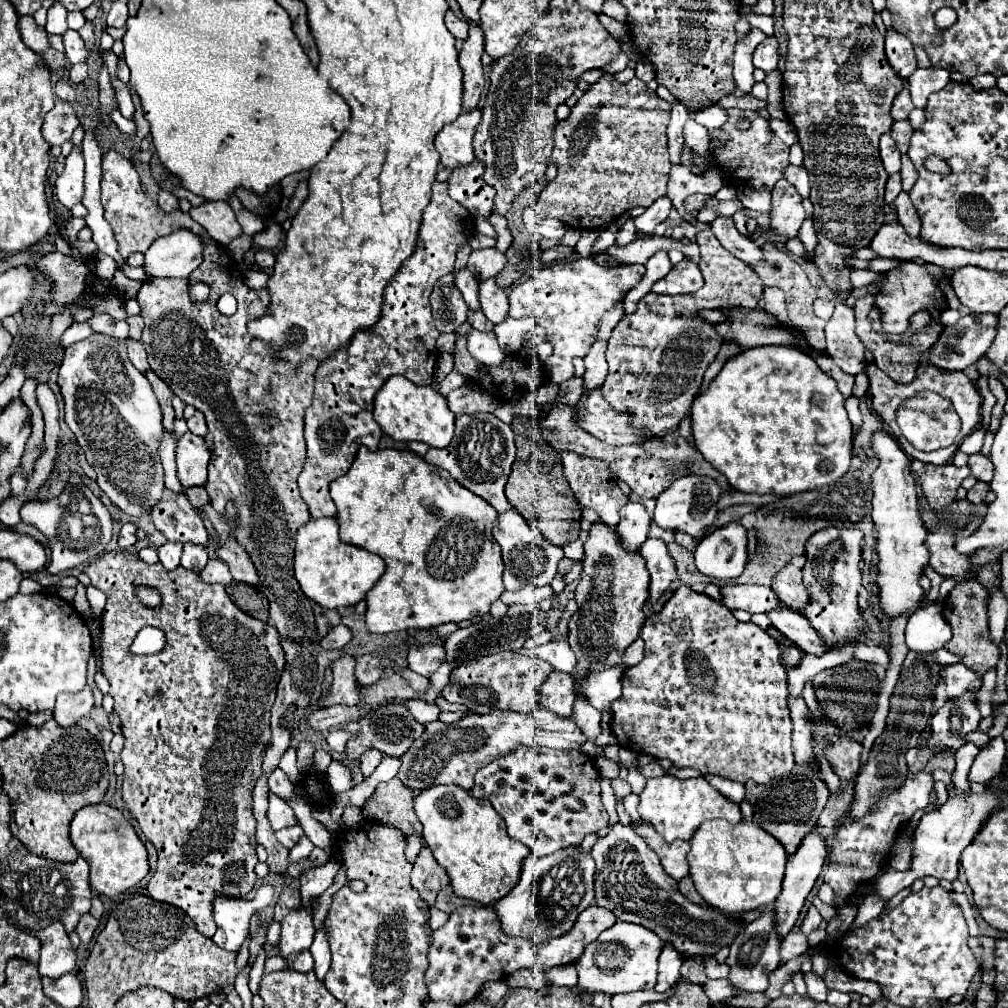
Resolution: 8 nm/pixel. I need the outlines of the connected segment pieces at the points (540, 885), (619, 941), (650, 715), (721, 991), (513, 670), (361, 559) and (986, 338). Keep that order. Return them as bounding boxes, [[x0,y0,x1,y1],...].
[[493,848,593,946],[575,920,667,994],[611,586,795,784],[703,980,731,1000],[441,652,553,714],[295,518,385,608],[929,314,995,372]]

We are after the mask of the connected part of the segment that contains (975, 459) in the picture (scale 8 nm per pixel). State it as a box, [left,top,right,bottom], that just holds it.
[969,454,993,484]

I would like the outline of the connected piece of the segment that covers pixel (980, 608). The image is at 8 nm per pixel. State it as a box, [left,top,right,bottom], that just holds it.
[943,580,999,676]

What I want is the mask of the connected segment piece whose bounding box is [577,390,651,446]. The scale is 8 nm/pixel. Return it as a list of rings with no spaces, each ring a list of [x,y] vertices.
[[[595,390],[579,408],[579,426],[599,438],[605,444],[623,446],[623,444],[643,444],[651,440],[647,434],[635,432],[629,426],[627,416],[619,416],[601,396],[601,390]]]

